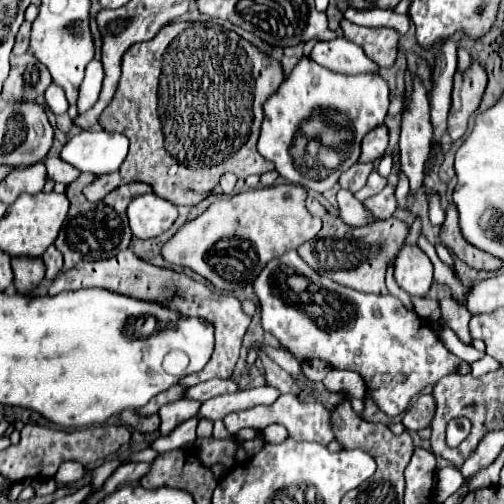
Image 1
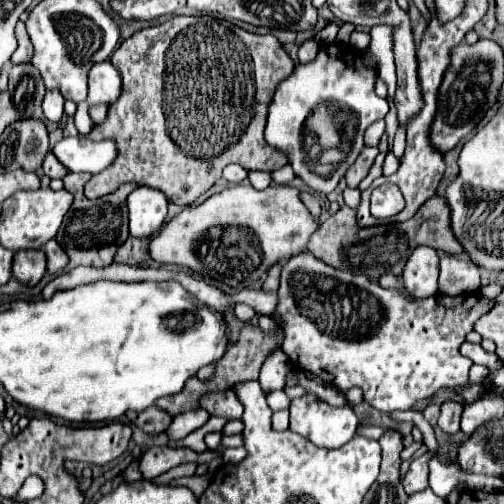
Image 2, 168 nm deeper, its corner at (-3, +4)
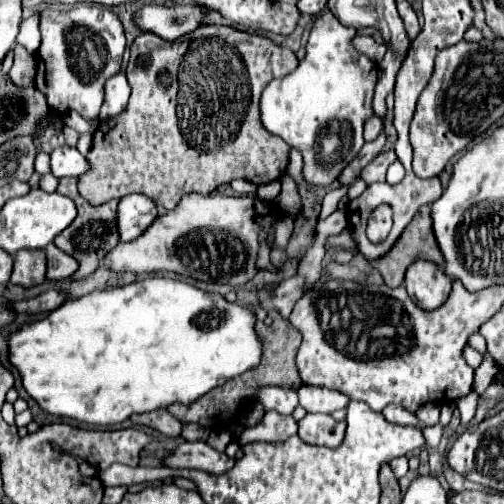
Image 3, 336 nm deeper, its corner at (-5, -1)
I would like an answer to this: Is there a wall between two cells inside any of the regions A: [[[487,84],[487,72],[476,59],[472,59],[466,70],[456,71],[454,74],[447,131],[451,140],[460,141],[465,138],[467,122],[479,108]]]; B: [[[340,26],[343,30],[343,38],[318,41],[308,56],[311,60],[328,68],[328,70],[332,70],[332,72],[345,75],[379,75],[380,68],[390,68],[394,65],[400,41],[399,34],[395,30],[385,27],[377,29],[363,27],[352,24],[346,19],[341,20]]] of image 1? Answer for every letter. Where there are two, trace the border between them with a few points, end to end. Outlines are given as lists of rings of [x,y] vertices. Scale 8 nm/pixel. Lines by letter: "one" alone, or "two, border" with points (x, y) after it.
A: one
B: two, border (343, 37), (353, 41), (379, 68)

